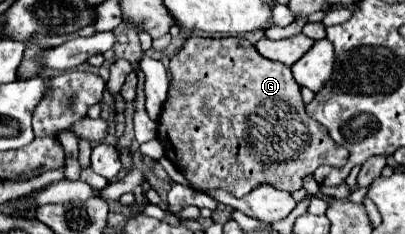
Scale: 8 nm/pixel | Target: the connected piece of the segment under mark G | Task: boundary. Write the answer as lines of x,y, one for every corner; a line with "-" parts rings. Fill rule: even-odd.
188,37
186,43
182,45
182,49
170,59
170,91
168,91
168,101
164,103
164,109
160,113
158,119
158,139
166,149
166,157
178,167
178,171
188,179
188,183
192,185
192,189
196,191
212,191
212,189
224,189
234,197
242,197
246,193
250,193
254,189
254,185
258,183
270,183
282,191
296,191
302,187
302,179
308,173
314,173
318,169
318,165
330,165
330,167
342,167
348,161
348,151
346,147
338,147
332,139
330,133
320,125
314,123
306,111
304,111
304,101
300,95
300,85
294,81
290,67
286,67
284,63
278,61
270,61
266,57
262,57
254,45
246,39
240,37
222,37
222,39
212,39
212,37

